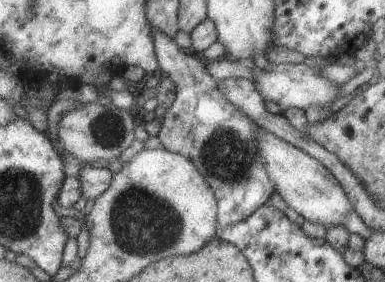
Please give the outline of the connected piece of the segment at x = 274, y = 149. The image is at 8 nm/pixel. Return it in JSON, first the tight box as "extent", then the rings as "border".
{"extent":[257,128,353,229],"border":[[[259,128],[257,131],[257,147],[265,161],[267,173],[275,185],[275,191],[281,195],[286,203],[291,206],[301,217],[311,223],[320,223],[326,229],[339,227],[345,224],[345,217],[353,211],[351,201],[345,189],[335,180],[333,174],[321,161],[312,155],[301,151],[294,145],[289,145],[279,139],[274,133]]]}

